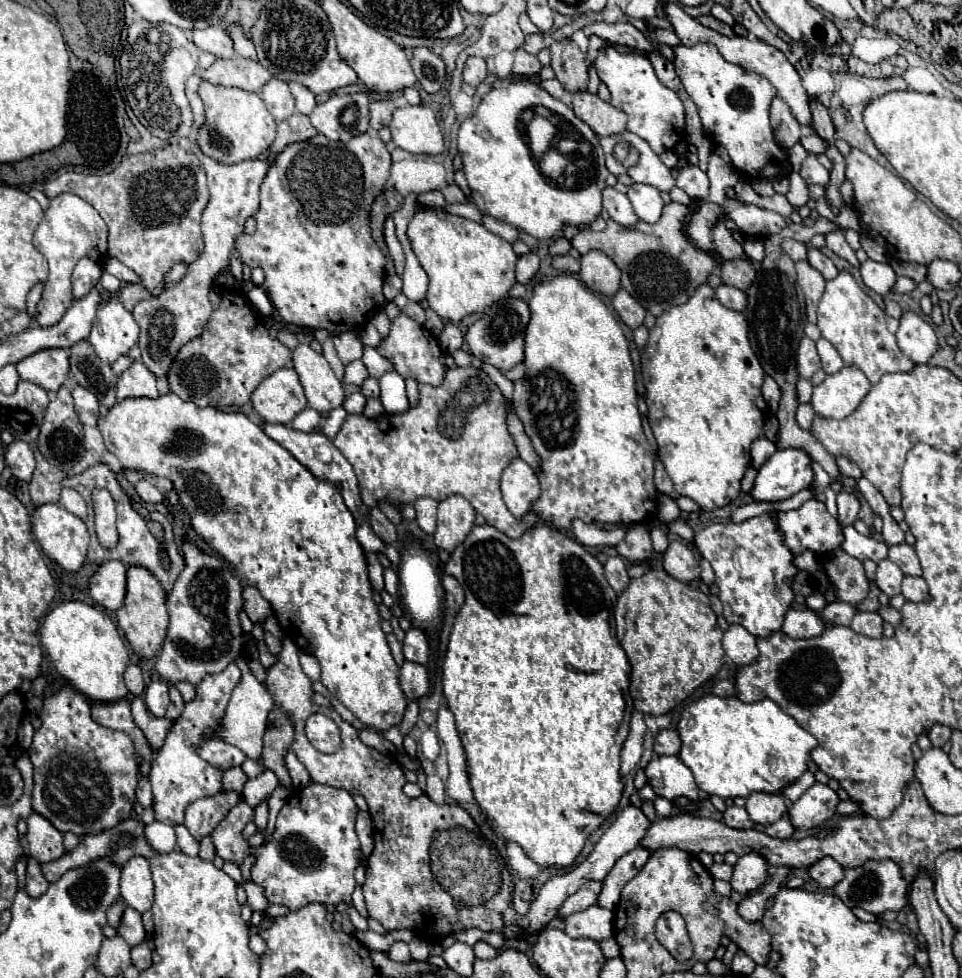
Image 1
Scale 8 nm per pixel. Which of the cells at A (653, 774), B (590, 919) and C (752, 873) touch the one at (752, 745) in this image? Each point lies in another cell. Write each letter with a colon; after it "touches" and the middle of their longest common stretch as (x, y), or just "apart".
A: touches (692, 773)
B: apart
C: apart

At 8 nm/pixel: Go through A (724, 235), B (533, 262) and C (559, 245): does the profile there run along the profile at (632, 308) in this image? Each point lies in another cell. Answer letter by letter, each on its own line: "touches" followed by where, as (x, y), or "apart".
A: apart
B: apart
C: apart

